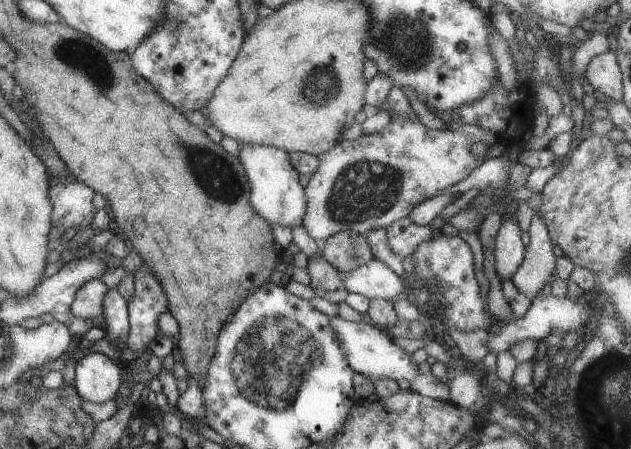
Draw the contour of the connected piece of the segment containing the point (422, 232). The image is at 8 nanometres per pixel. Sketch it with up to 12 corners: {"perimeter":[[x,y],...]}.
{"perimeter":[[407,217],[386,230],[389,248],[400,259],[420,242],[437,236],[427,225]]}

